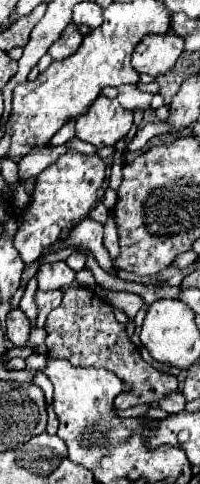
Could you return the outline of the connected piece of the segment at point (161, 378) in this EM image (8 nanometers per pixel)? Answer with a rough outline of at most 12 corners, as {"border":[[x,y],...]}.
{"border":[[67,287],[45,323],[47,353],[113,371],[119,409],[161,401],[177,377],[153,369],[113,307]]}

